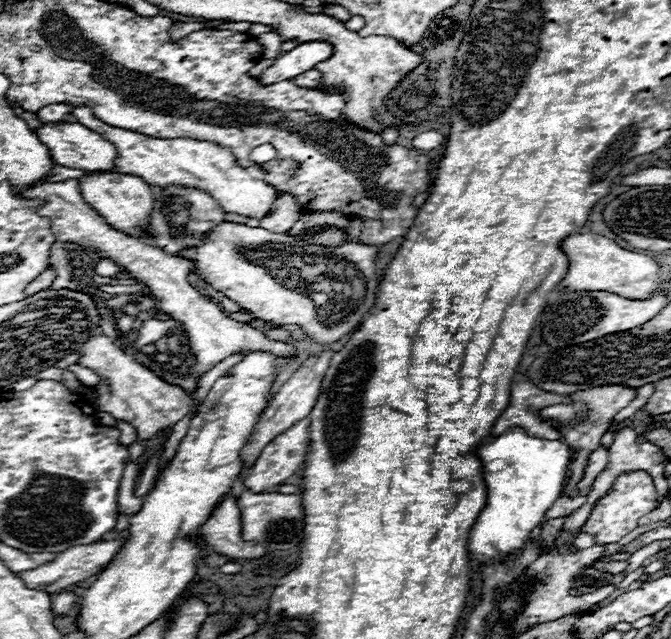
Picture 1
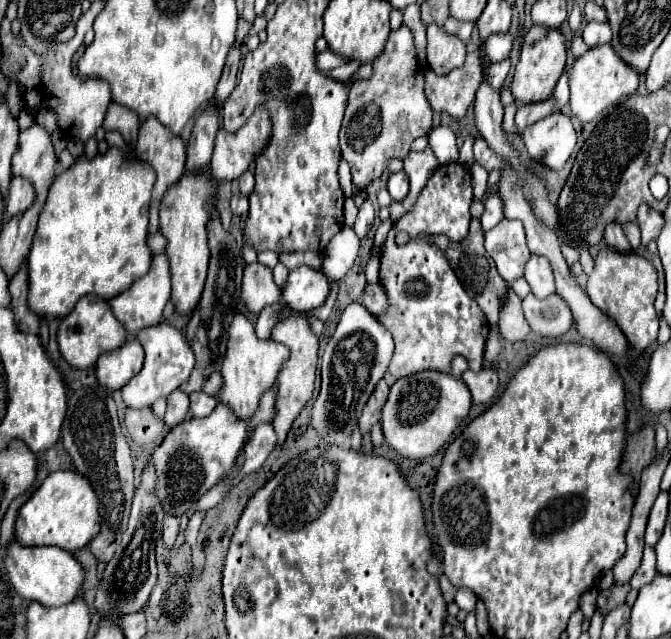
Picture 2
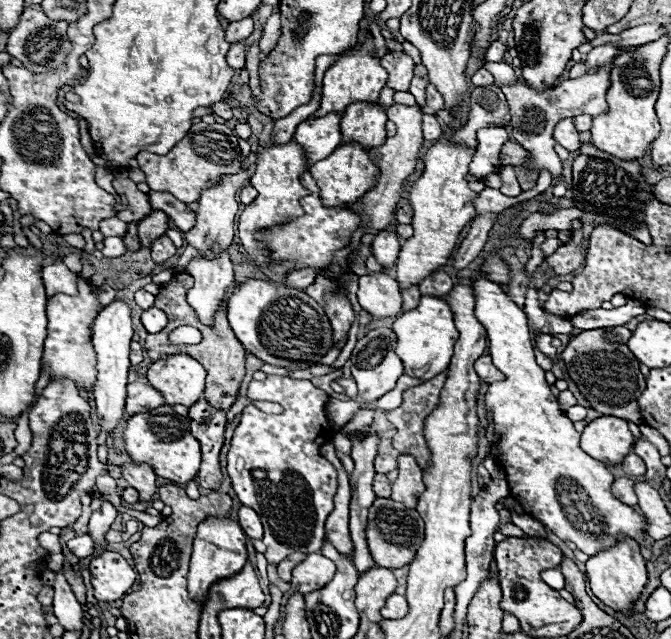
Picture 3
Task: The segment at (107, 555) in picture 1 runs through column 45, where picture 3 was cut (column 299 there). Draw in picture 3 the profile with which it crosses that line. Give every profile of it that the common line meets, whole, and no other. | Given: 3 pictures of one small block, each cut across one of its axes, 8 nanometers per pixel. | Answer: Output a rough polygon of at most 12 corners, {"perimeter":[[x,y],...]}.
{"perimeter":[[320,552],[292,570],[294,592],[324,588],[336,574],[334,562]]}

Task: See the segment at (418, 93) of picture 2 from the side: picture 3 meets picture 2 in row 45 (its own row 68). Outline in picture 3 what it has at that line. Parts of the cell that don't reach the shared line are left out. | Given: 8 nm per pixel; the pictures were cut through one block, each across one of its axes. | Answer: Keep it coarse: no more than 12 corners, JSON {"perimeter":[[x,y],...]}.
{"perimeter":[[388,52],[380,62],[390,74],[388,86],[406,92],[414,76],[412,58]]}

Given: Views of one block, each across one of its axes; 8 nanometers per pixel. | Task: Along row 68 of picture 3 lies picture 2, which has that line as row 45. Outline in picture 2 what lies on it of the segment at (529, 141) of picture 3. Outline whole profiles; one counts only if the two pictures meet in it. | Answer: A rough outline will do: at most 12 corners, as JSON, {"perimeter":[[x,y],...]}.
{"perimeter":[[610,44],[568,66],[572,114],[590,122],[638,88]]}

